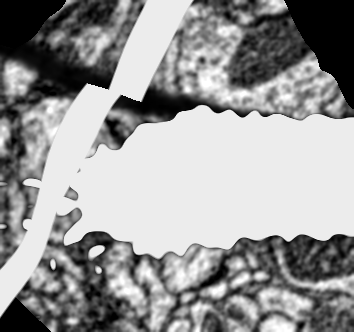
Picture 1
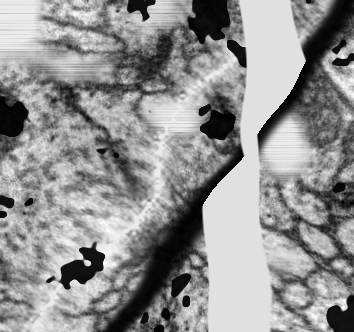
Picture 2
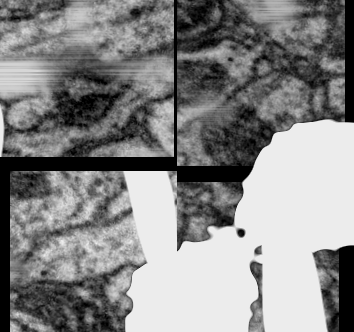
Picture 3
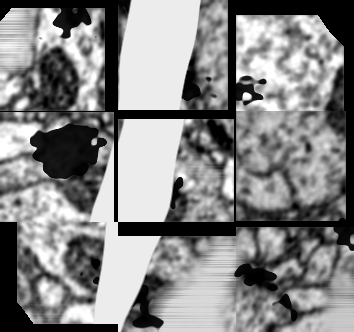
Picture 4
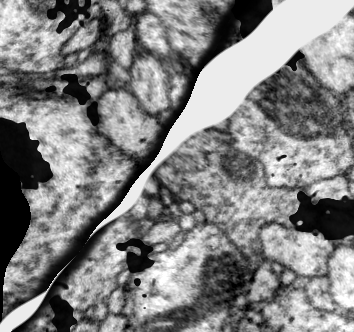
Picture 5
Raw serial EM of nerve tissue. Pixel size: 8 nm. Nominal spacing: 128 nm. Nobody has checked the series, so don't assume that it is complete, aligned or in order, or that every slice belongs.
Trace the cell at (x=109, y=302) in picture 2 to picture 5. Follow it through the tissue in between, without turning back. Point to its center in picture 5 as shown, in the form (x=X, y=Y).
(x=116, y=301)

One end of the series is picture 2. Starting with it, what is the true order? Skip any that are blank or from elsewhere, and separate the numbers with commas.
2, 5, 4, 1, 3

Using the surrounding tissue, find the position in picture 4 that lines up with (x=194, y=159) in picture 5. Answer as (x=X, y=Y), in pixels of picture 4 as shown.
(x=196, y=199)

